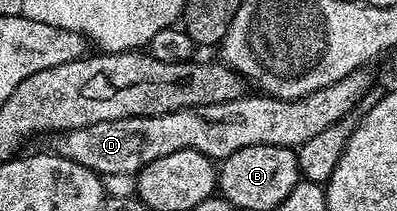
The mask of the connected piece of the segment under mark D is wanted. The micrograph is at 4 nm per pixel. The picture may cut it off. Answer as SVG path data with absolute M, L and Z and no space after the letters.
M358 70L339 78L331 86L323 90L315 90L315 94L307 94L298 100L280 100L264 94L242 94L237 100L228 100L222 104L204 104L198 108L184 108L167 114L154 116L136 116L123 118L115 122L95 122L95 126L87 126L70 132L59 132L52 137L52 151L56 155L79 162L87 170L96 172L98 176L107 174L136 174L147 167L155 158L167 158L167 154L175 154L179 150L195 150L202 152L214 162L220 162L226 156L235 154L235 150L243 150L243 146L283 146L298 149L307 138L315 138L322 130L327 130L344 116L350 115L366 99L369 88L369 76L365 70Z

